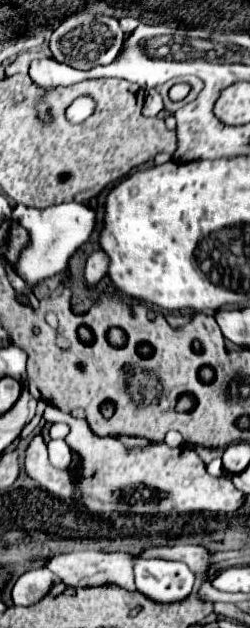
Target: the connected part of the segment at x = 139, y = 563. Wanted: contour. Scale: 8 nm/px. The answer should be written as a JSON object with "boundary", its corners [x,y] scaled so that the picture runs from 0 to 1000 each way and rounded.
{"boundary":[[[536,884],[528,896],[536,909],[560,909],[568,919],[568,922],[552,919],[552,928],[568,925],[568,932],[552,932],[552,941],[568,941],[592,954],[632,960],[688,960],[728,957],[760,947],[776,916],[768,909],[752,909],[744,896],[672,890],[576,890],[560,884]]]}

